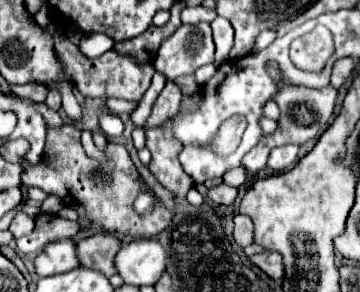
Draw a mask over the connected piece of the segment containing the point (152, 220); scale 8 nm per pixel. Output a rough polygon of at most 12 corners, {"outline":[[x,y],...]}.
{"outline":[[73,123],[47,127],[45,155],[23,185],[55,193],[105,231],[155,237],[157,205],[137,215],[143,181],[119,143],[103,165]]}

